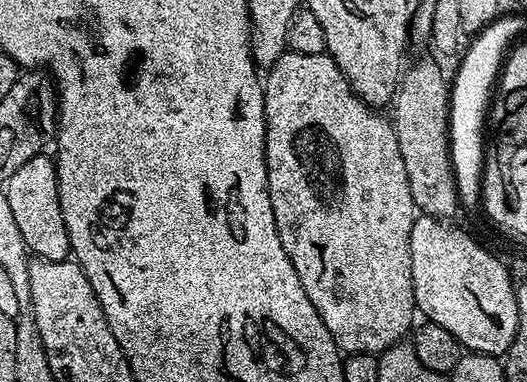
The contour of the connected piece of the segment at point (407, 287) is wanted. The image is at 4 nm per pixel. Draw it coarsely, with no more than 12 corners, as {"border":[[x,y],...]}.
{"border":[[327,52],[263,78],[283,252],[342,355],[402,341],[415,207]]}

